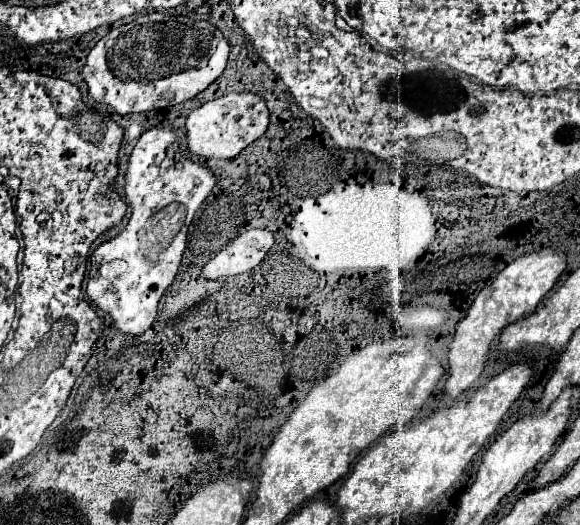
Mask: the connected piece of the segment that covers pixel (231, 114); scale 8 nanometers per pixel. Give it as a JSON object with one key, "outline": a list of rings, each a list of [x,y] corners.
{"outline":[[[232,92],[212,102],[202,104],[192,110],[186,128],[188,128],[188,148],[194,156],[200,158],[236,158],[248,144],[258,140],[270,122],[270,112],[264,98],[252,92]]]}

